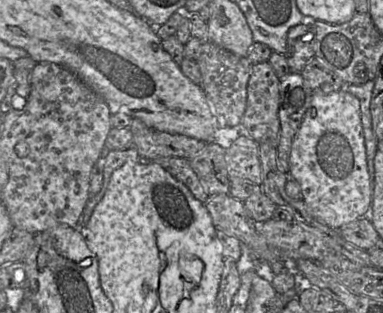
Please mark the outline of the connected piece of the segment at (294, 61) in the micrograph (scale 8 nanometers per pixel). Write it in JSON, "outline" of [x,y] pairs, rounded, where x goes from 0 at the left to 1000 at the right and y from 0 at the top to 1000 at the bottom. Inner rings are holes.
{"outline":[[[775,80],[752,99],[747,185],[760,230],[786,230],[822,182],[822,89]]]}

